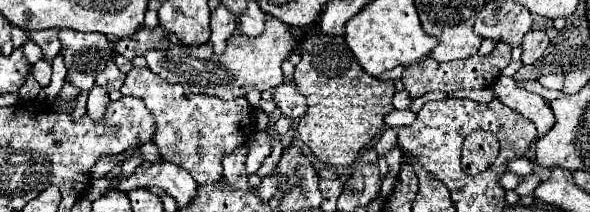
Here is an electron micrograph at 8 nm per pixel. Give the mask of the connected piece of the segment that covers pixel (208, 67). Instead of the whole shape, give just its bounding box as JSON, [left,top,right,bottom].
[144,19,294,99]

